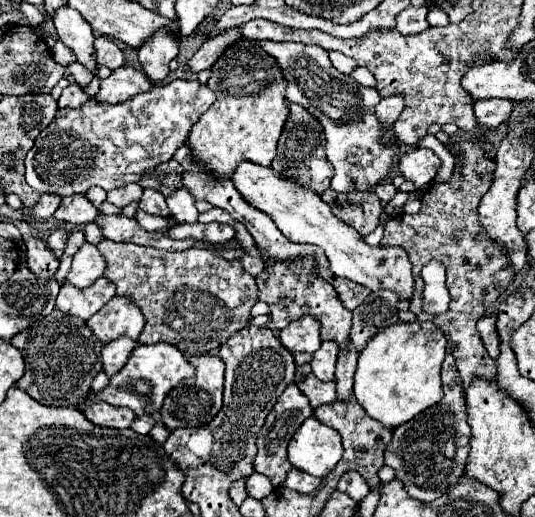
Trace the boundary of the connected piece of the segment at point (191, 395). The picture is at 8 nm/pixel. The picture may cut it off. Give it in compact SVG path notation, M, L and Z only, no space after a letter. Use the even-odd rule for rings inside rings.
M191 356L189 362L195 366L195 376L179 382L165 398L161 406L161 422L169 430L177 428L201 428L221 410L223 394L223 362L219 356Z

